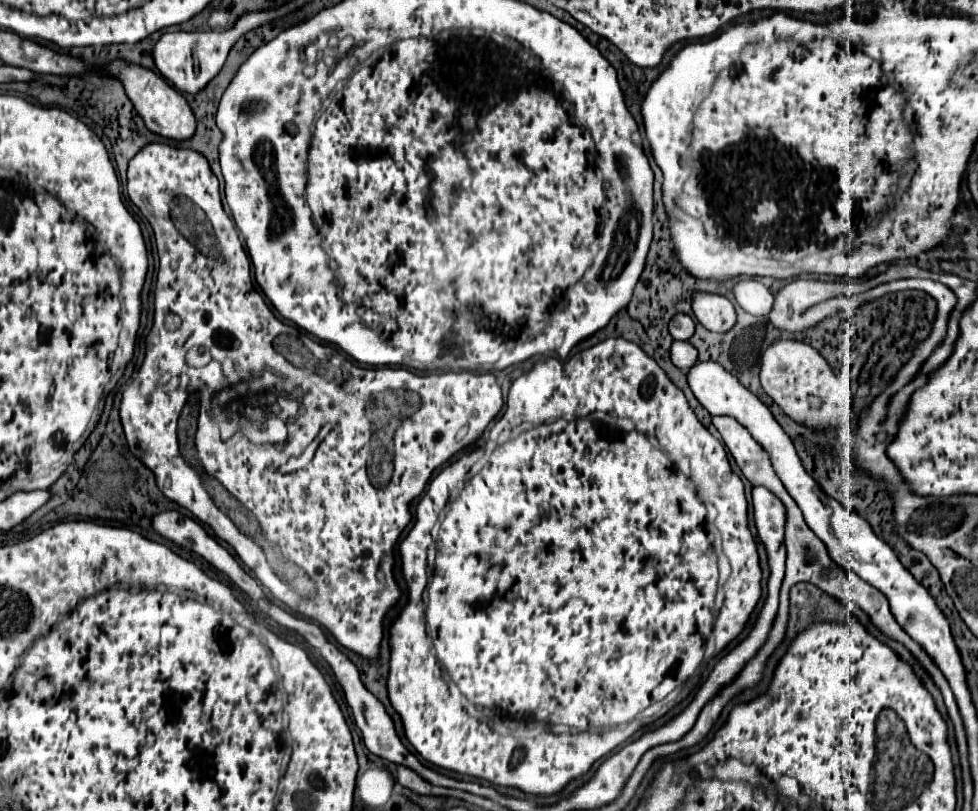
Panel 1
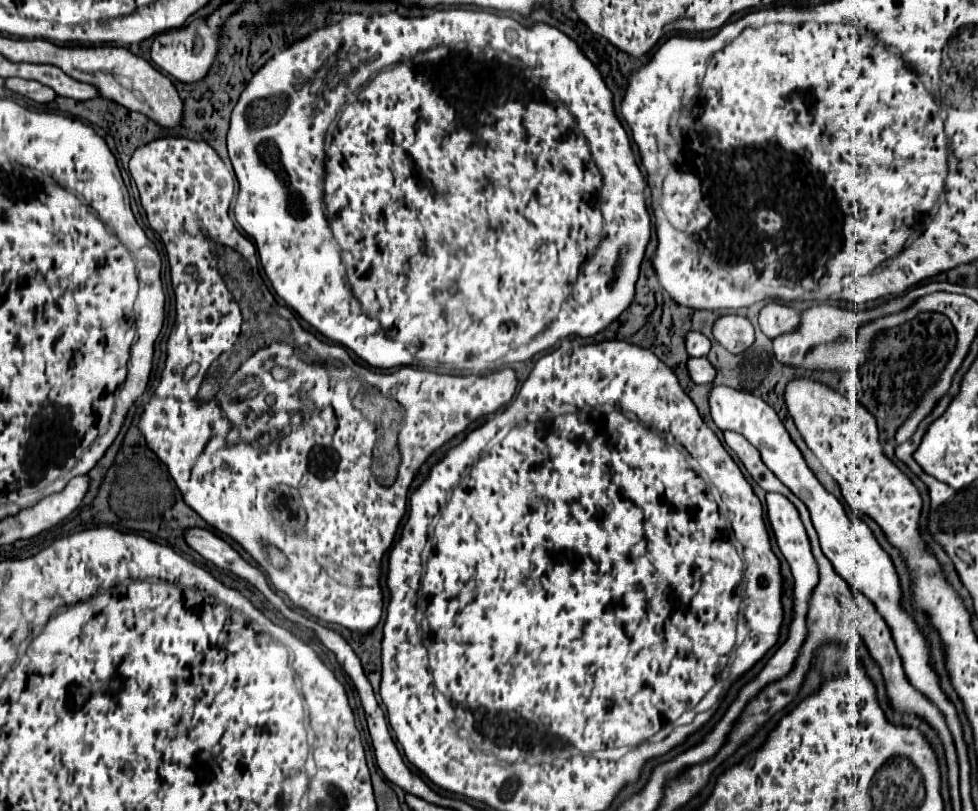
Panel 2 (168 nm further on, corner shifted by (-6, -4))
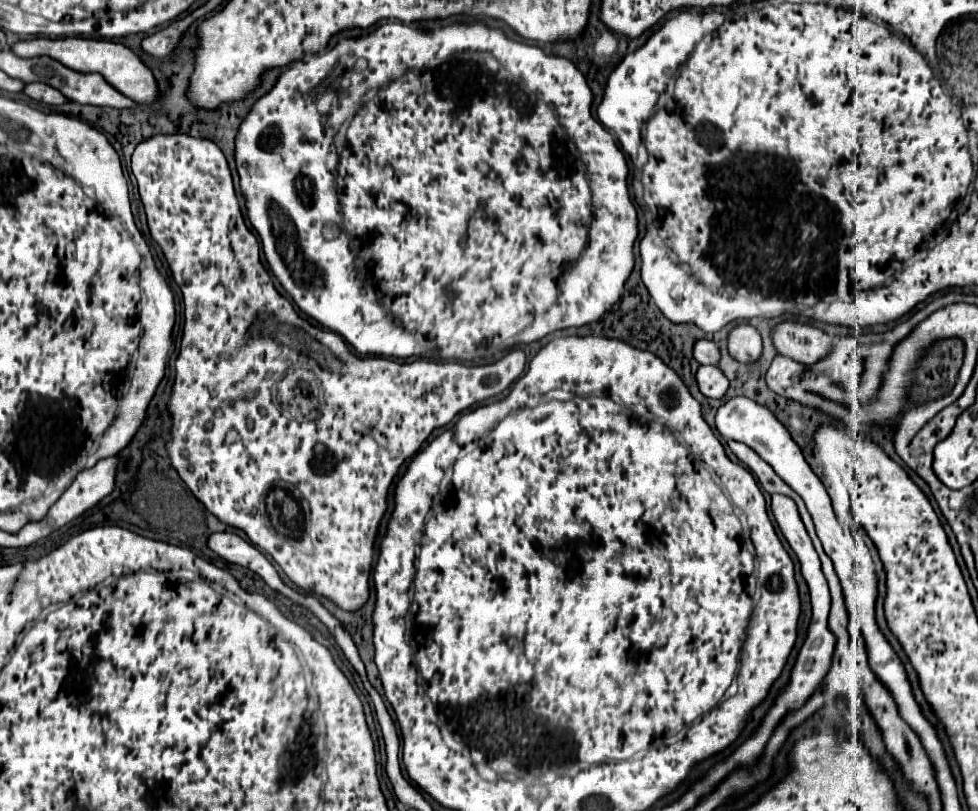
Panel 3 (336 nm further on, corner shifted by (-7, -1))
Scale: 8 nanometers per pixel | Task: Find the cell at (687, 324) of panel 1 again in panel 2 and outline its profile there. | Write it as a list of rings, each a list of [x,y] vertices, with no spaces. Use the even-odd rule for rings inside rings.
[[[692,331],[686,335],[686,351],[690,357],[706,357],[710,351],[710,339]]]

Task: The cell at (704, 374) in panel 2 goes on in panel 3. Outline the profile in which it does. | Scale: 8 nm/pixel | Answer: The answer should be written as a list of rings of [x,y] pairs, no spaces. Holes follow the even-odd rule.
[[[699,366],[695,378],[697,378],[699,390],[707,398],[721,398],[729,388],[725,374],[721,374],[721,370],[717,366]]]

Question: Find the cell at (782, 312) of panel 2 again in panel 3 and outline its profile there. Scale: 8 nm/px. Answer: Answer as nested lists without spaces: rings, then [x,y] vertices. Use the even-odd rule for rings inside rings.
[[[783,320],[775,324],[771,340],[779,354],[803,364],[813,364],[831,350],[831,338],[823,330],[799,320]]]

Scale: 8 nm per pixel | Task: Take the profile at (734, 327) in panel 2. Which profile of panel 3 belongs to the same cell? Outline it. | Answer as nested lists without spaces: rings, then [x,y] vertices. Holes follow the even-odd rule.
[[[737,324],[727,338],[729,354],[739,362],[753,362],[761,356],[761,334],[751,324]]]

